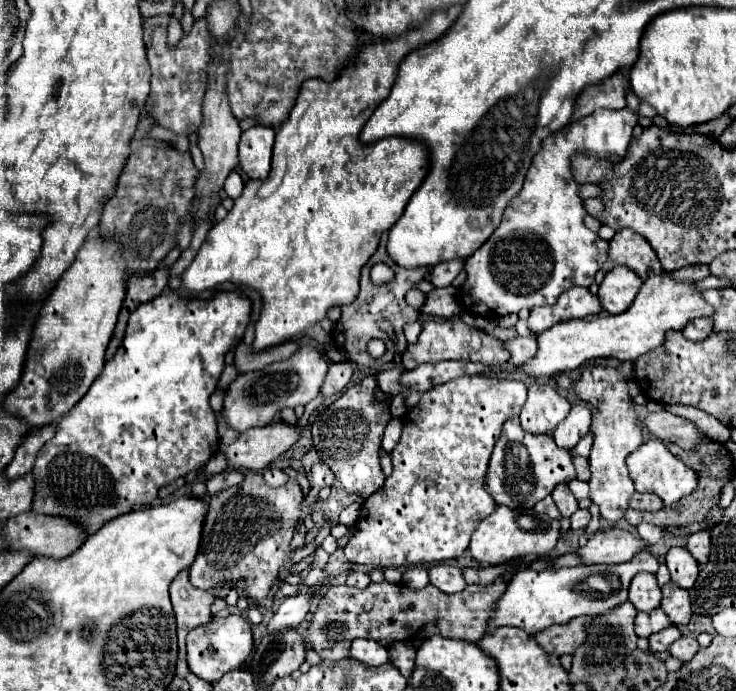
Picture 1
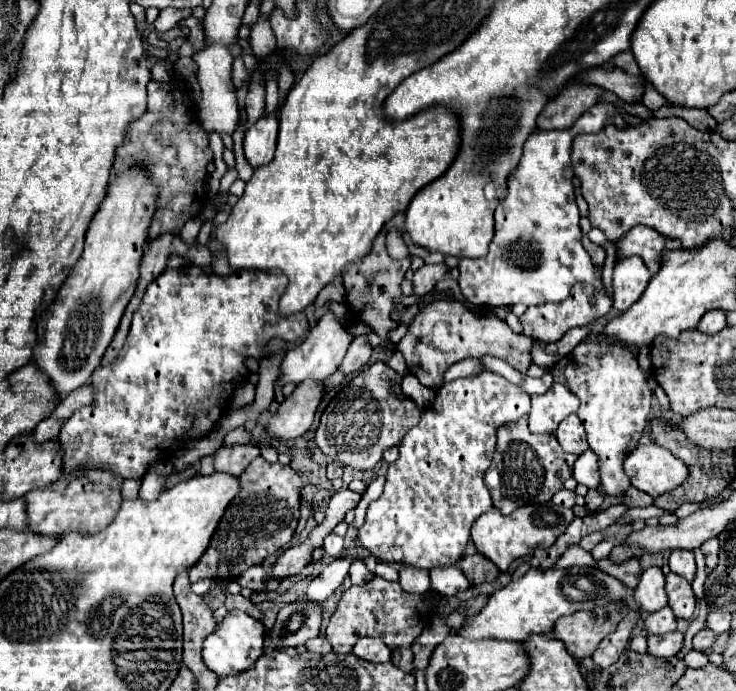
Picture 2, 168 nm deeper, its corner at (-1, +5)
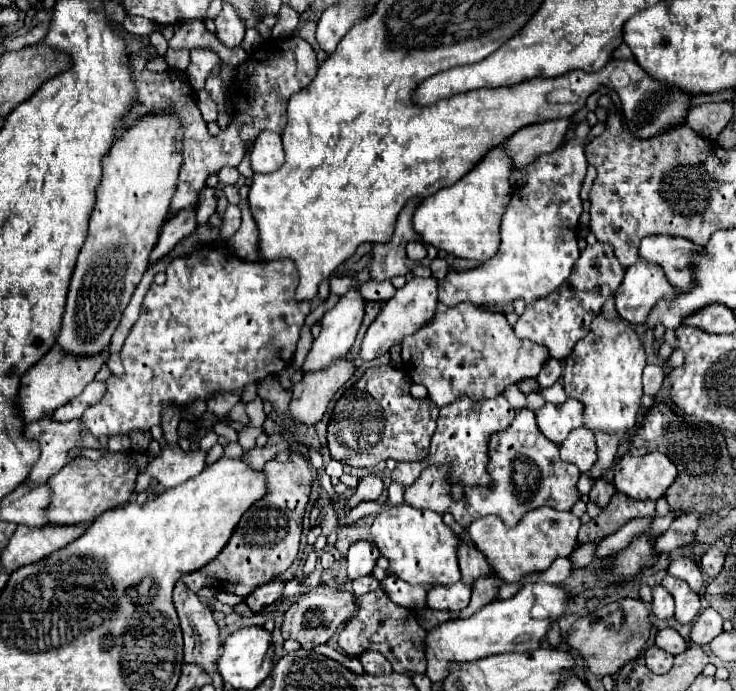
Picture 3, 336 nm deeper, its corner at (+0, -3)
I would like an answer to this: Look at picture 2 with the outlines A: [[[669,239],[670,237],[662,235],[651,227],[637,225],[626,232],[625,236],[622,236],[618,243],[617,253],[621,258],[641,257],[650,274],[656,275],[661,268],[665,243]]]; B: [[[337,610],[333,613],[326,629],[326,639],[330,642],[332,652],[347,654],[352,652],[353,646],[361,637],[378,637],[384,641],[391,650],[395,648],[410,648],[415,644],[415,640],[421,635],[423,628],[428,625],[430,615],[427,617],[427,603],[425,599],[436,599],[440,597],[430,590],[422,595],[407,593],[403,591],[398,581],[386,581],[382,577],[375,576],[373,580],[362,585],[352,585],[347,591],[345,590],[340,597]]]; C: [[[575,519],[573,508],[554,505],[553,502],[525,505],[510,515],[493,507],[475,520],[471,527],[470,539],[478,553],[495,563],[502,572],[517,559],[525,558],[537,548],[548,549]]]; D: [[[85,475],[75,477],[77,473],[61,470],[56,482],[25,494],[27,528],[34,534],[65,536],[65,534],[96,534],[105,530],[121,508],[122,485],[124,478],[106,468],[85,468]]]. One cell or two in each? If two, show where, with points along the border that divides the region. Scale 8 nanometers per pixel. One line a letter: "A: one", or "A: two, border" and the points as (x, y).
A: one
B: one
C: one
D: one

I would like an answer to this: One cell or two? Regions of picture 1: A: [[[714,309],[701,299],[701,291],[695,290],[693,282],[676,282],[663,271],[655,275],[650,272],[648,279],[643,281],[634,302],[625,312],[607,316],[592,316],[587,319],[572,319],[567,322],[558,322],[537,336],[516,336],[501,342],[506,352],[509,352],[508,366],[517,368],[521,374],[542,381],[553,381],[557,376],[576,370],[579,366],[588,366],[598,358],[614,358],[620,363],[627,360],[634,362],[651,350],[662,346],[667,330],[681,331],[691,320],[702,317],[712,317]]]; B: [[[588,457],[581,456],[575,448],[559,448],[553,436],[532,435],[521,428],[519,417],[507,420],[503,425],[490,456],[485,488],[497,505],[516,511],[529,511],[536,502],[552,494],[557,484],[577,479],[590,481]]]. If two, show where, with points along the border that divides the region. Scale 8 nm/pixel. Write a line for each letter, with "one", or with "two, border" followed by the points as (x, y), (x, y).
A: two, border (536, 336), (535, 354), (516, 367)
B: two, border (569, 450), (571, 464), (576, 478)

